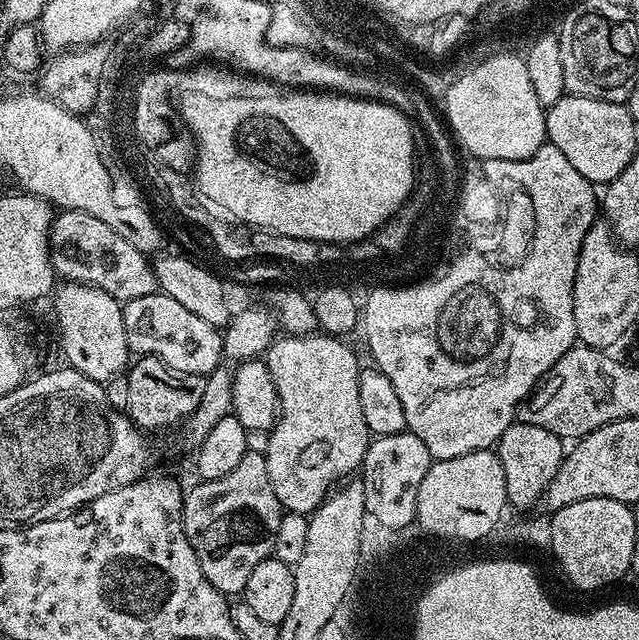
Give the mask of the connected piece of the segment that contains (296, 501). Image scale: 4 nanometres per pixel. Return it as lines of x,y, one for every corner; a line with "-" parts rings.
325,333
275,338
266,348
264,358
278,394
278,417
264,446
268,481
272,481
272,493
276,493
283,512
295,511
309,517
339,480
361,468
372,438
368,425
364,425
364,413
360,413
360,362
346,341

